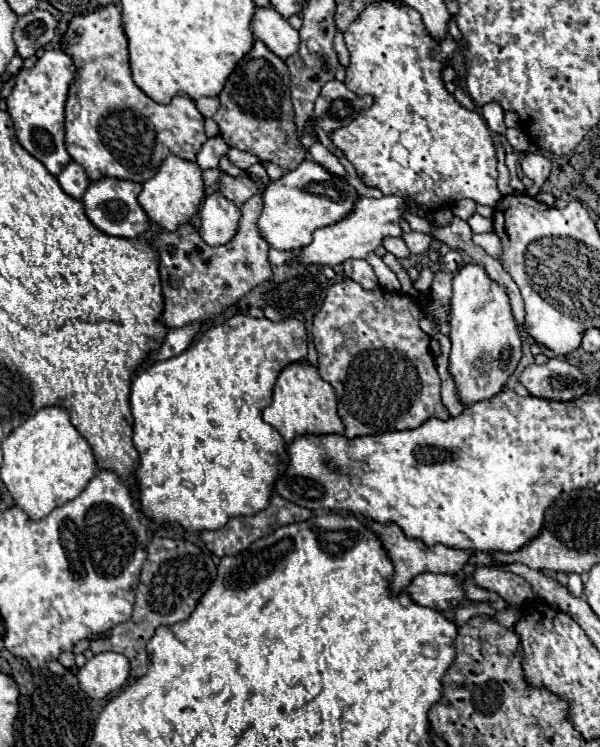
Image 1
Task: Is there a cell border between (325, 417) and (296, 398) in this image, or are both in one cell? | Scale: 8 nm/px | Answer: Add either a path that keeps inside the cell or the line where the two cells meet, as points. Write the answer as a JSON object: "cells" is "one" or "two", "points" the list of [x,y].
{"cells":"one","points":[[320,416]]}

